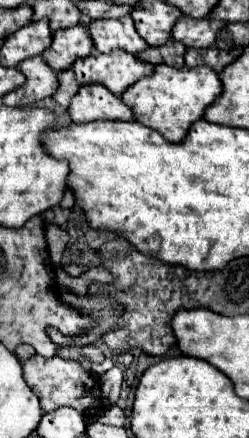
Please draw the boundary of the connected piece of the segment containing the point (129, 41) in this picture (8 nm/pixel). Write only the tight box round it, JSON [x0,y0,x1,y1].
[88,16,148,54]

